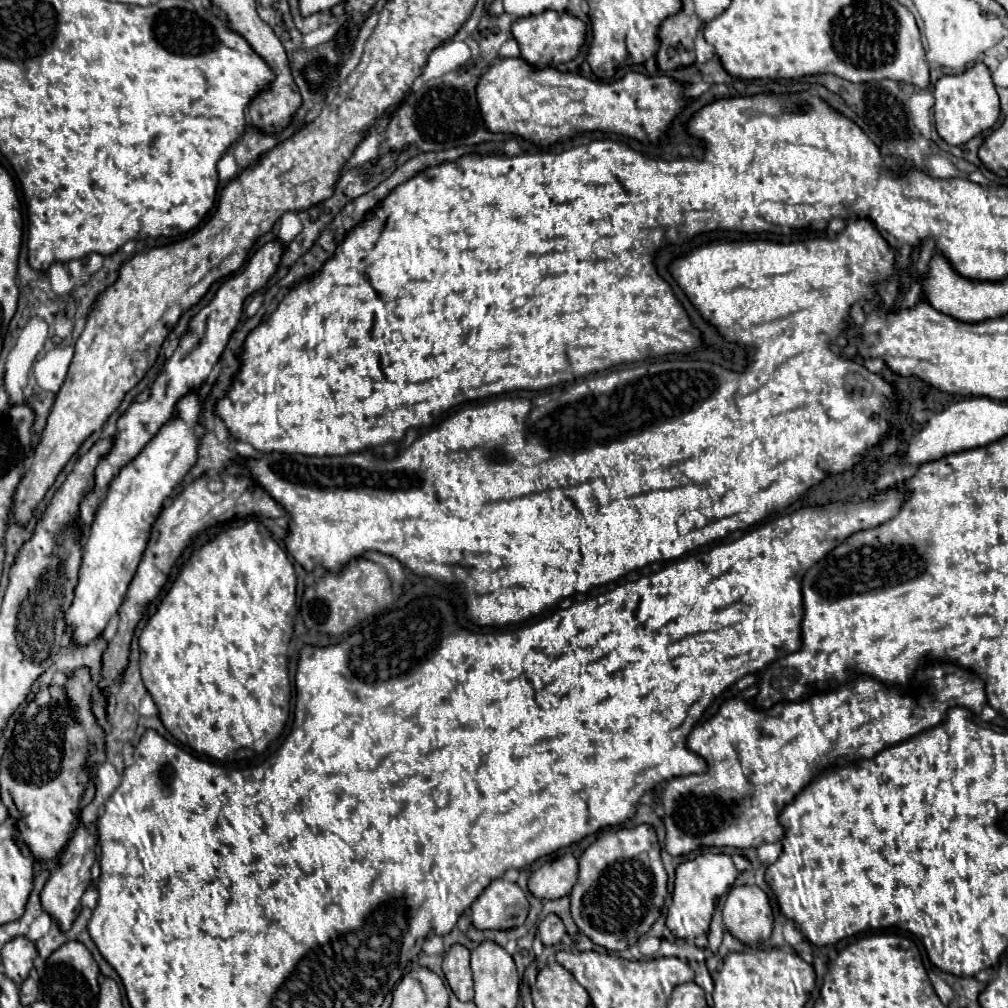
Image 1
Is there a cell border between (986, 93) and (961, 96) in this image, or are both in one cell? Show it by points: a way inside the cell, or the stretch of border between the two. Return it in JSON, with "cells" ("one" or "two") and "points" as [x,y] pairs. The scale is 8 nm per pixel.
{"cells":"one","points":[[986,92],[969,95]]}

